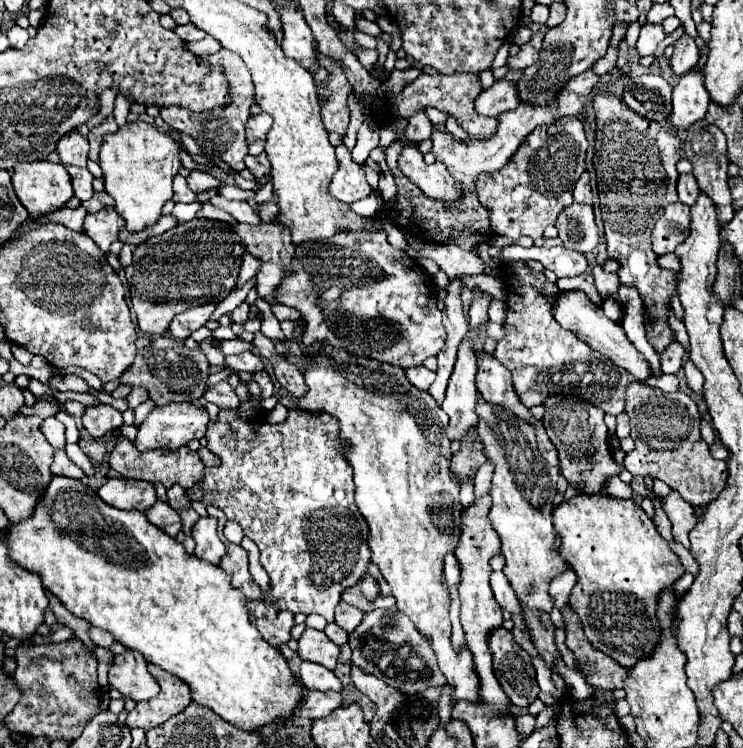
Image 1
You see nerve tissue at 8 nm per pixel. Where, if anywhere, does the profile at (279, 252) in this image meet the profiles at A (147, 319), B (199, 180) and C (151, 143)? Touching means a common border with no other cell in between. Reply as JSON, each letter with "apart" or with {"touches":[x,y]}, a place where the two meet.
{"A":{"touches":[239,240]},"B":"apart","C":"apart"}

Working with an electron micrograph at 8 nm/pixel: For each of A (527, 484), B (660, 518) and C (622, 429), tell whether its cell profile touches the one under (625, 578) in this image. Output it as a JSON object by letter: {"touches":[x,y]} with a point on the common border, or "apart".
{"A":{"touches":[552,522]},"B":{"touches":[658,532]},"C":"apart"}

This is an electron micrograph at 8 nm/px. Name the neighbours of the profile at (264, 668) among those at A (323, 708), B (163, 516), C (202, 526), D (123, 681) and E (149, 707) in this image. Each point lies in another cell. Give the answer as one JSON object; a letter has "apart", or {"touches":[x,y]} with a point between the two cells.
{"A":{"touches":[300,702]},"B":{"touches":[157,526]},"C":{"touches":[205,560]},"D":{"touches":[139,652]},"E":{"touches":[175,676]}}

